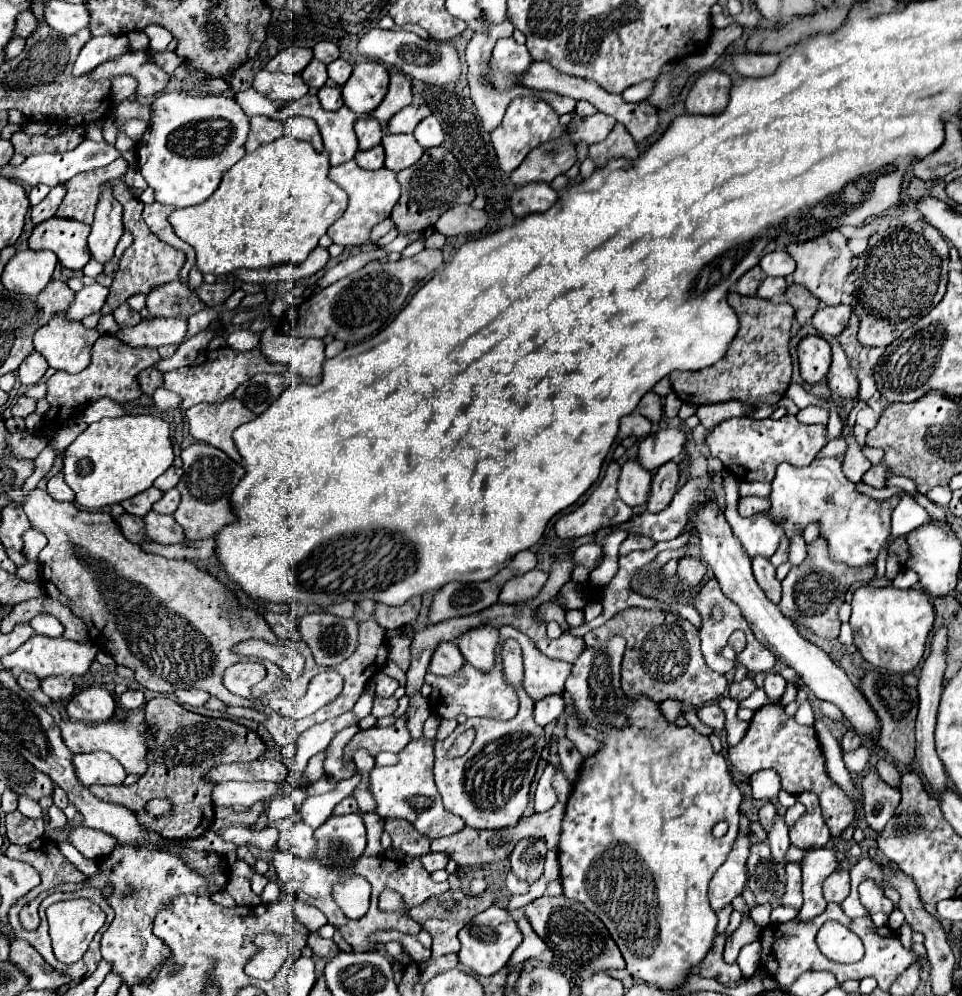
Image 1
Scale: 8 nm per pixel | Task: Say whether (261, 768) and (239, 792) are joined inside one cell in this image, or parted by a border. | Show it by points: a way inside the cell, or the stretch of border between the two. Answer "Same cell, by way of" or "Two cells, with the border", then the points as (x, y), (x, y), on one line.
Two cells, with the border (215, 784), (228, 781), (263, 781), (277, 784), (283, 783)

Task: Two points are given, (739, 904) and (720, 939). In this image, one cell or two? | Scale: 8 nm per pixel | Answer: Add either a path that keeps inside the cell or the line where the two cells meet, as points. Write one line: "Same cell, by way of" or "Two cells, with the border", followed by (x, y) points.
Two cells, with the border (735, 910), (741, 912), (742, 922), (732, 935), (728, 937), (723, 950), (723, 958), (729, 964), (737, 962)

